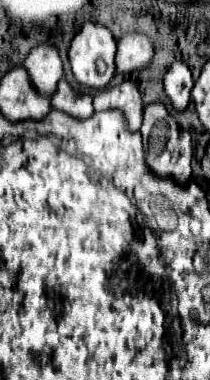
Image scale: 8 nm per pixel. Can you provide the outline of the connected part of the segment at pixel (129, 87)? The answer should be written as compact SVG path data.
M125 80L119 86L111 86L111 88L101 90L99 94L95 94L93 104L95 104L95 110L121 108L125 112L127 128L131 132L141 128L145 102L143 102L143 94L139 92L139 88L131 80Z

